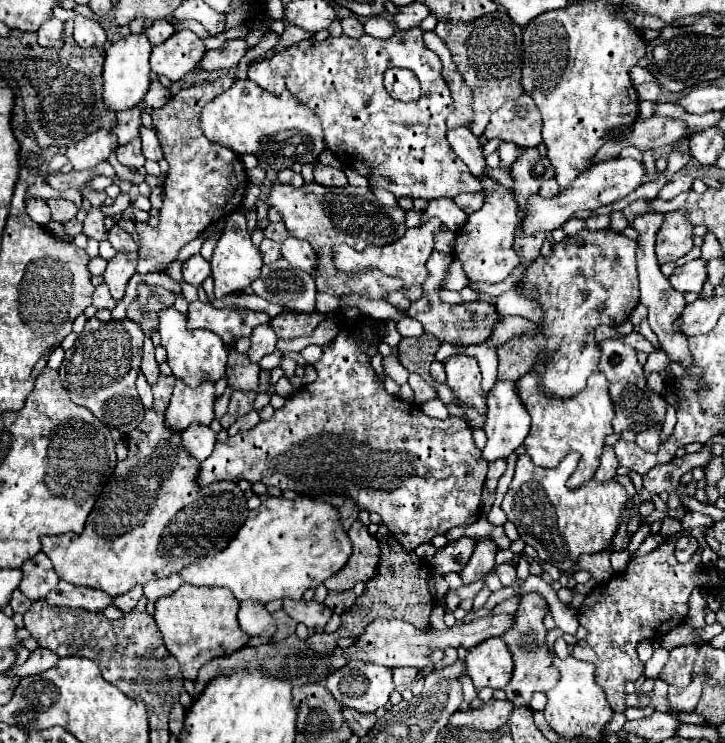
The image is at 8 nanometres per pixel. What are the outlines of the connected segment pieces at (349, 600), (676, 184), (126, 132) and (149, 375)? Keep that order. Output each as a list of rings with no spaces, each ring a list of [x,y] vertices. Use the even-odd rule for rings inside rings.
[[[352,590],[350,592],[330,592],[328,598],[324,600],[324,604],[334,614],[342,614],[342,612],[346,612],[350,608],[350,604],[354,604],[354,600],[356,600],[356,596],[354,596]]]
[[[676,174],[662,190],[660,190],[660,198],[662,200],[672,200],[678,196],[678,194],[682,194],[682,192],[688,192],[692,188],[692,176],[690,174]]]
[[[130,108],[124,112],[118,112],[118,124],[112,128],[112,132],[118,136],[120,144],[128,144],[132,138],[140,134],[140,108]]]
[[[150,338],[144,340],[144,348],[142,348],[142,374],[146,376],[146,380],[148,380],[150,386],[152,386],[152,384],[158,380],[158,376],[160,376],[160,372],[158,372],[158,362],[154,360],[154,344],[152,344]]]

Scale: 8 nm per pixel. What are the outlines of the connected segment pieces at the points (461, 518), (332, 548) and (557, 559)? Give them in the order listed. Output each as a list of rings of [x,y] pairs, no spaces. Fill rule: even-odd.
[[[346,330],[322,346],[322,358],[312,366],[318,372],[316,382],[306,384],[298,394],[290,396],[286,406],[276,410],[270,420],[214,446],[210,458],[200,462],[198,486],[210,486],[220,480],[248,480],[250,484],[264,482],[280,490],[290,488],[306,496],[350,496],[362,510],[378,512],[382,524],[406,550],[414,550],[454,526],[468,526],[478,520],[488,464],[478,462],[480,448],[474,444],[472,432],[464,420],[454,416],[436,420],[426,416],[418,404],[386,394],[376,382],[370,358],[356,346],[352,334]]]
[[[270,496],[250,512],[226,550],[184,568],[180,574],[186,584],[228,586],[240,602],[258,600],[266,604],[276,598],[300,600],[306,590],[316,590],[340,572],[350,554],[352,542],[342,528],[336,506],[306,496],[294,500]]]
[[[570,452],[556,468],[540,468],[524,454],[518,458],[516,474],[502,500],[502,510],[518,528],[520,538],[530,544],[542,562],[558,570],[572,570],[582,554],[598,554],[612,544],[622,510],[626,506],[626,488],[616,482],[586,482],[578,490],[568,490],[566,480],[578,464],[578,454]]]

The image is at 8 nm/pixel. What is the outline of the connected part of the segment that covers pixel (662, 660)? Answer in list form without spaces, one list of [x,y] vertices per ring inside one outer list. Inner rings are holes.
[[[659,646],[655,649],[652,658],[645,663],[644,674],[646,678],[649,678],[649,675],[658,675],[658,671],[665,666],[669,658],[669,651],[662,646]]]

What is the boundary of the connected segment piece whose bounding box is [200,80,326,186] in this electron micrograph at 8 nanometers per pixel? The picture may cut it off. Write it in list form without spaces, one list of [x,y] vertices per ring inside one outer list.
[[[236,80],[230,90],[220,94],[212,102],[208,102],[202,110],[200,126],[206,134],[206,138],[210,138],[212,142],[230,148],[236,154],[254,154],[260,160],[258,166],[268,172],[266,186],[274,184],[278,170],[290,168],[294,162],[314,164],[314,162],[318,162],[318,156],[326,150],[326,144],[322,138],[322,124],[318,122],[316,114],[308,106],[302,106],[298,100],[294,100],[290,92],[282,92],[280,96],[274,96],[274,94],[258,88],[252,80]]]

